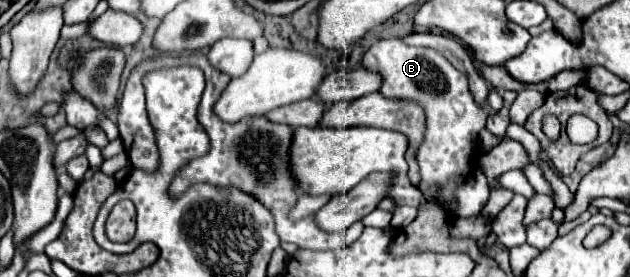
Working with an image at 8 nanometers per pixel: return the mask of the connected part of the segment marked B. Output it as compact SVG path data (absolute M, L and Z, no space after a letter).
M381 40L373 44L363 62L365 70L377 72L383 78L379 92L385 98L393 100L409 100L417 102L425 112L425 138L417 148L417 164L419 164L419 190L437 188L435 204L453 214L455 206L455 190L459 182L453 178L465 180L473 172L473 158L477 154L477 136L485 128L485 112L473 102L469 94L467 78L455 70L439 52L431 48L411 48L401 40Z

